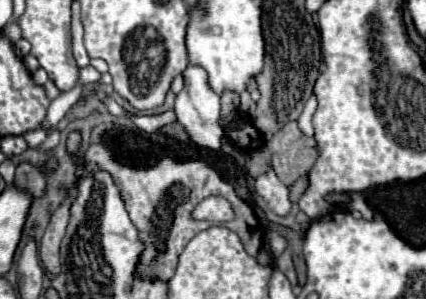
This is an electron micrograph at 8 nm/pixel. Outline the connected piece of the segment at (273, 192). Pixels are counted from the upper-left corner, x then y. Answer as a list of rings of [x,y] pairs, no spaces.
[[[267,172],[261,174],[255,180],[255,192],[267,202],[267,206],[279,214],[285,216],[291,210],[291,202],[289,202],[289,190],[283,182],[279,182],[279,178],[275,176],[275,172]]]

